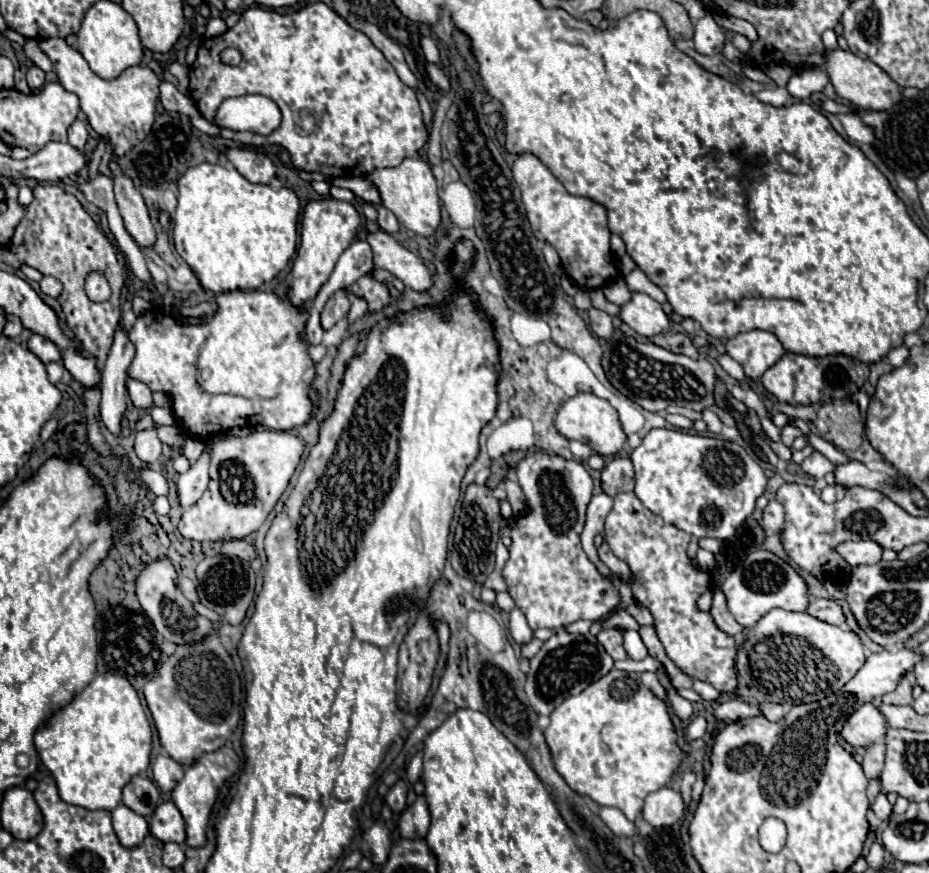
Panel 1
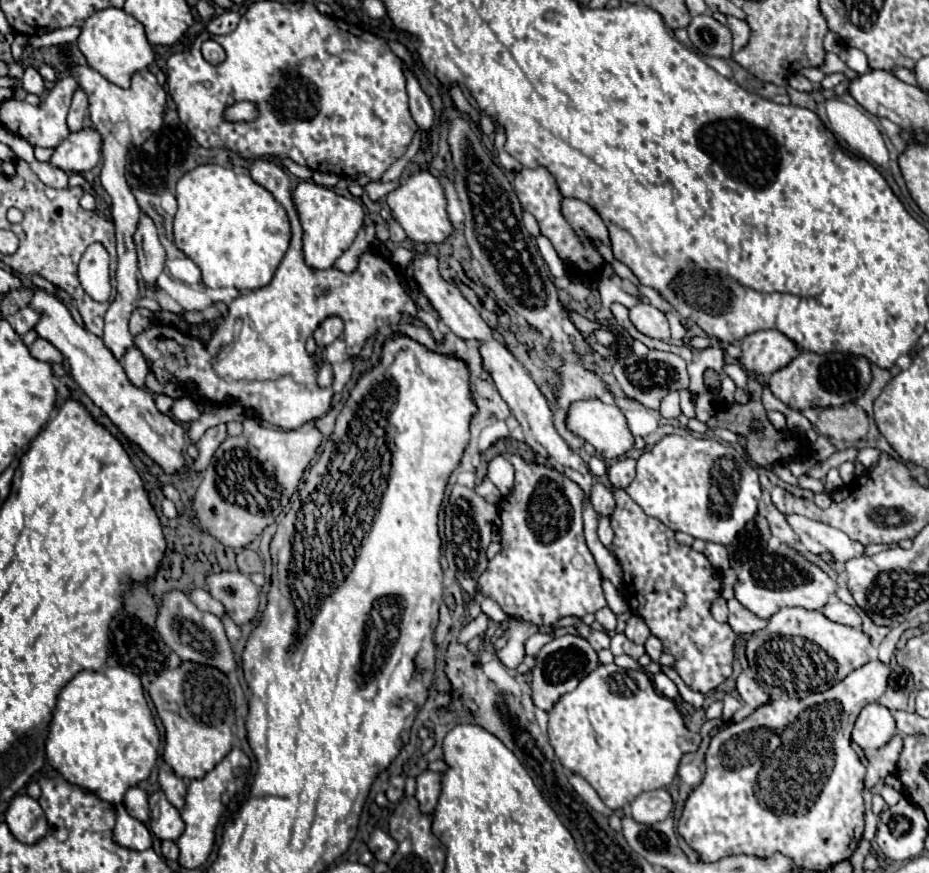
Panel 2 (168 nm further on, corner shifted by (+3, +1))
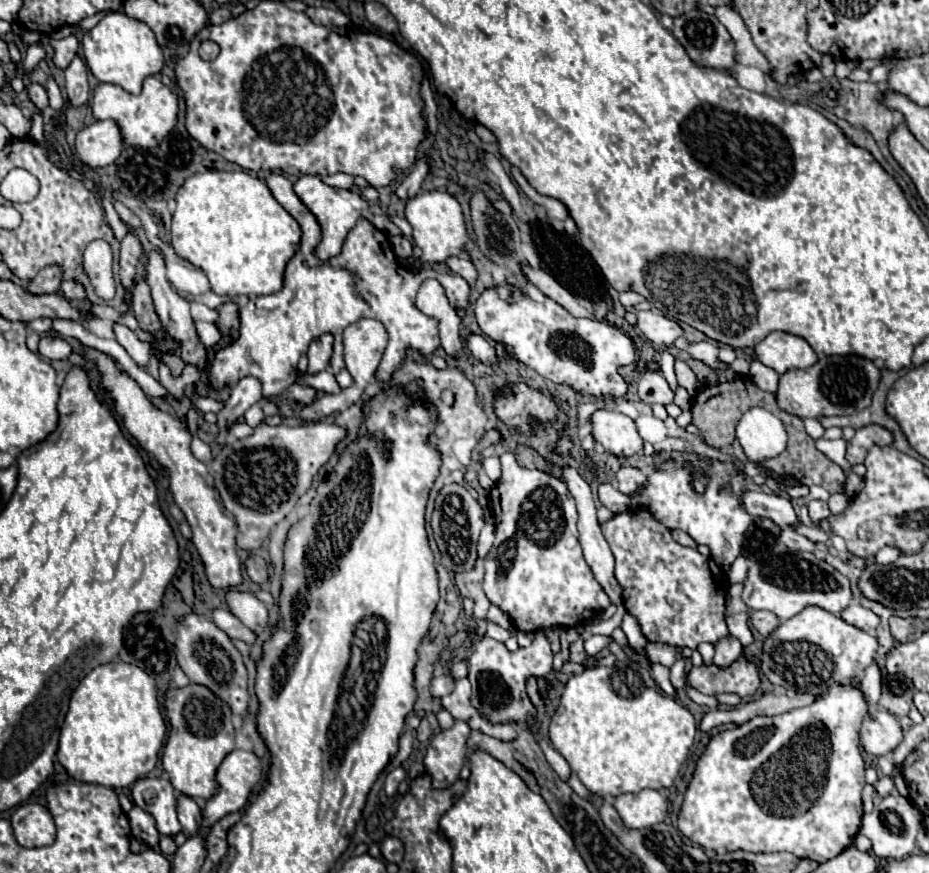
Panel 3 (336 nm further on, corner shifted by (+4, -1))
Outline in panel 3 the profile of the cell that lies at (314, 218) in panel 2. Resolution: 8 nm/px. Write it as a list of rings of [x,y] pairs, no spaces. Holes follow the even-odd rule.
[[[302,175],[294,183],[294,191],[302,199],[302,203],[318,217],[318,223],[322,225],[322,245],[318,245],[318,257],[322,257],[322,261],[328,261],[330,257],[336,257],[340,253],[342,241],[346,239],[348,231],[356,225],[360,217],[366,217],[372,225],[386,232],[390,237],[401,234],[399,228],[389,220],[386,214],[370,216],[366,199],[362,199],[358,193],[348,189],[334,189],[326,185],[318,175]]]

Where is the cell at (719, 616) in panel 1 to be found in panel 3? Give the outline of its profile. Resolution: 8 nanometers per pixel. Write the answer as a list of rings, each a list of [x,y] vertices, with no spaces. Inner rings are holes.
[[[754,611],[752,613],[752,623],[766,637],[780,625],[780,619],[772,611]]]

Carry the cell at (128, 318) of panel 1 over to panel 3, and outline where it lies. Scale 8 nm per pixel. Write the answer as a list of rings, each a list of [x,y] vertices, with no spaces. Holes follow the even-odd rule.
[[[144,279],[136,281],[132,291],[130,291],[130,309],[132,309],[132,313],[138,319],[142,329],[146,329],[150,333],[156,333],[160,329],[160,321],[158,321],[158,315],[154,311],[150,287]]]

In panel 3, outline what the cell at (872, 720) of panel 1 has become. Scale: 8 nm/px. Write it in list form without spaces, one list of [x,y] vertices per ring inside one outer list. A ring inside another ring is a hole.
[[[872,709],[862,723],[860,741],[864,749],[872,755],[892,753],[902,741],[902,729],[898,719],[888,711]]]

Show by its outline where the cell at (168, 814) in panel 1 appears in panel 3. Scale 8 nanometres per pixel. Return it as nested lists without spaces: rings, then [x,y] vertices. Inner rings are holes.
[[[142,777],[132,785],[132,801],[142,807],[156,821],[156,829],[162,835],[176,835],[182,831],[176,805],[178,795],[168,779],[162,777]]]

